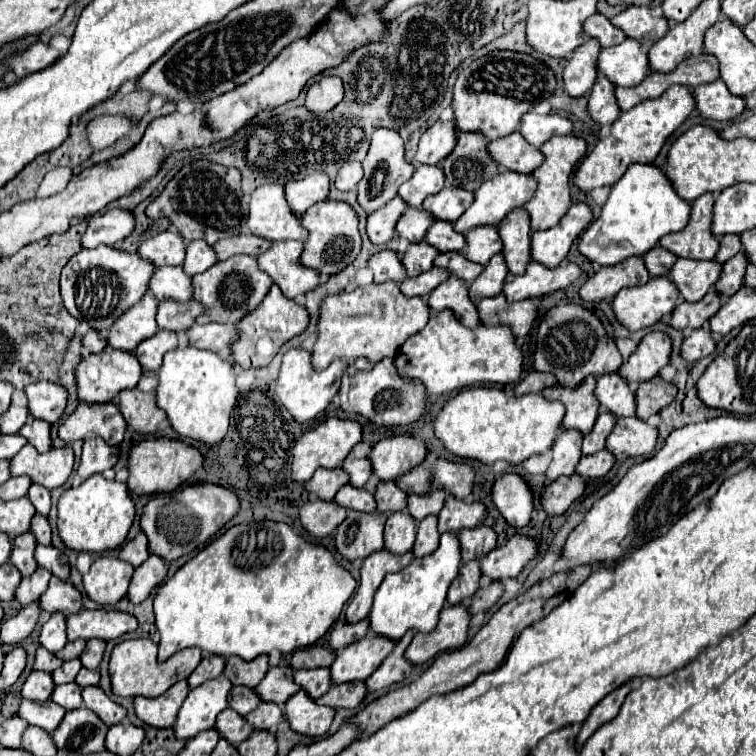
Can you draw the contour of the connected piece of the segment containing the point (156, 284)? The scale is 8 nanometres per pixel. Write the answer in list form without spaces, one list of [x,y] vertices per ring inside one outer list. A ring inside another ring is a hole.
[[[162,266],[162,268],[156,268],[148,288],[156,294],[158,300],[190,302],[192,294],[194,294],[192,278],[186,276],[184,268],[180,268],[180,266]]]

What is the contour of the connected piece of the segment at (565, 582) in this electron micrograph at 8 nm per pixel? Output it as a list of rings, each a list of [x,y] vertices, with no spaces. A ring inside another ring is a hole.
[[[592,566],[586,568],[574,568],[570,572],[554,572],[552,576],[536,582],[532,588],[528,588],[526,592],[518,594],[516,598],[512,598],[510,602],[506,602],[492,618],[486,626],[480,628],[480,632],[462,648],[454,650],[454,652],[446,652],[442,656],[438,656],[434,660],[434,664],[420,676],[416,678],[412,684],[400,688],[400,690],[392,690],[384,696],[380,696],[378,700],[374,700],[372,704],[368,704],[360,714],[356,714],[354,718],[350,718],[354,724],[358,724],[362,728],[364,734],[374,734],[378,728],[382,728],[384,724],[388,724],[390,720],[414,710],[418,704],[422,704],[424,700],[428,700],[430,696],[436,694],[448,694],[452,690],[458,690],[462,686],[472,684],[480,674],[492,672],[496,670],[500,664],[504,664],[510,648],[514,646],[514,640],[520,636],[520,632],[530,626],[536,620],[542,620],[546,614],[550,614],[550,610],[554,610],[558,604],[562,604],[562,600],[574,592],[574,588],[578,588],[578,584],[582,584],[586,580],[586,576],[590,576]]]

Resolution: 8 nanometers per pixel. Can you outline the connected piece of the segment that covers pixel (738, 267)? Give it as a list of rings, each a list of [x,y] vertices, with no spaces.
[[[738,252],[734,258],[724,262],[720,280],[716,282],[716,290],[726,298],[732,296],[734,292],[738,292],[738,288],[744,286],[742,276],[746,274],[746,266],[748,266],[748,260],[746,260],[746,256],[742,256],[742,252]]]

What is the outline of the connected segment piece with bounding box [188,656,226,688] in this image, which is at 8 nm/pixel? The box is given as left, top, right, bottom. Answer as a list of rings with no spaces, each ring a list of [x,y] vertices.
[[[204,656],[202,662],[198,664],[198,668],[190,674],[188,678],[188,684],[190,688],[196,688],[200,684],[204,684],[206,680],[212,680],[212,678],[218,678],[222,672],[224,672],[224,658],[222,656]]]

